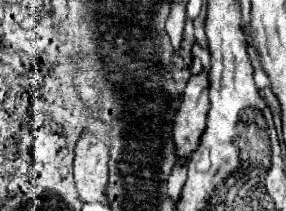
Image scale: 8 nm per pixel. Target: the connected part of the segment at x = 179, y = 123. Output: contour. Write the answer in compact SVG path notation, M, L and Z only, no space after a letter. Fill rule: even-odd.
M200 71L190 77L184 89L184 99L174 117L172 139L176 141L178 157L188 159L196 149L206 127L208 107L208 71Z

